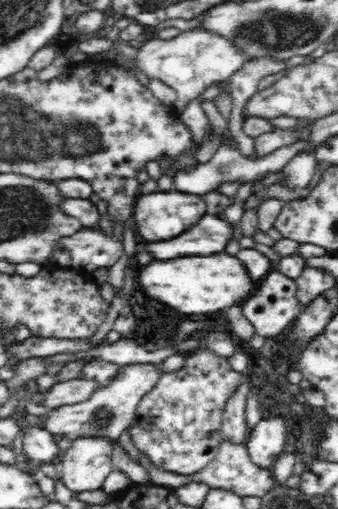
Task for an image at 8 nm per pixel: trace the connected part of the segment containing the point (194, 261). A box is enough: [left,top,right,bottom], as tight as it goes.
[139,251,256,315]

